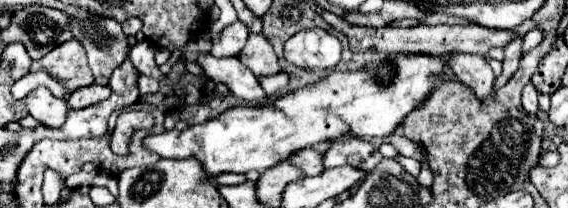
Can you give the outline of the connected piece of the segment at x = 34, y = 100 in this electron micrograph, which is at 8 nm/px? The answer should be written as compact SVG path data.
M37 88L25 98L29 114L49 128L59 128L65 122L69 106L65 100L55 98L47 88Z

